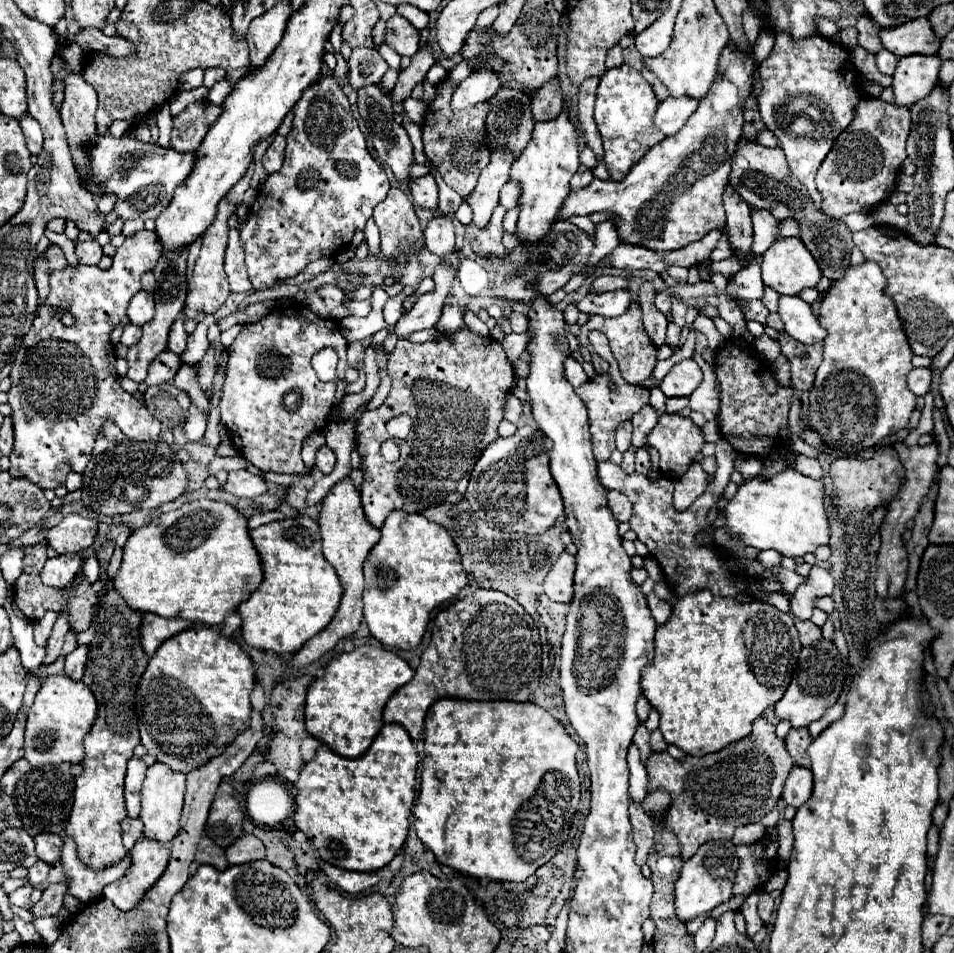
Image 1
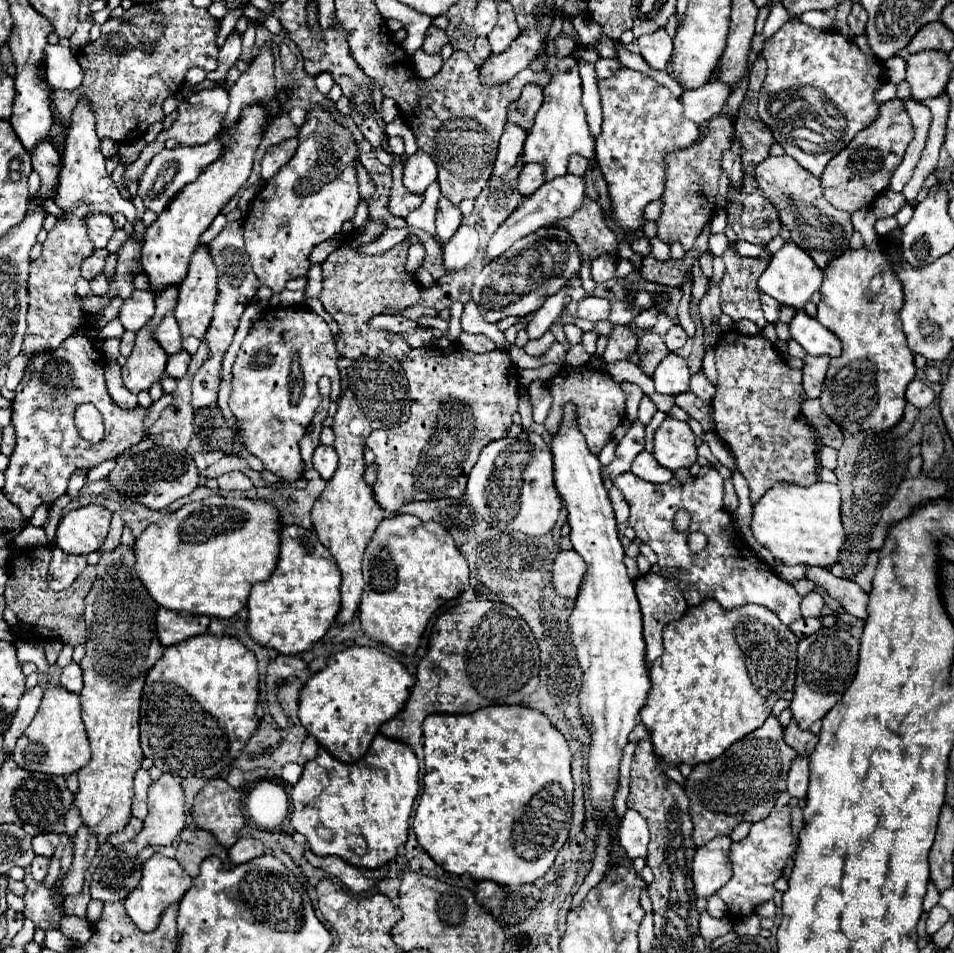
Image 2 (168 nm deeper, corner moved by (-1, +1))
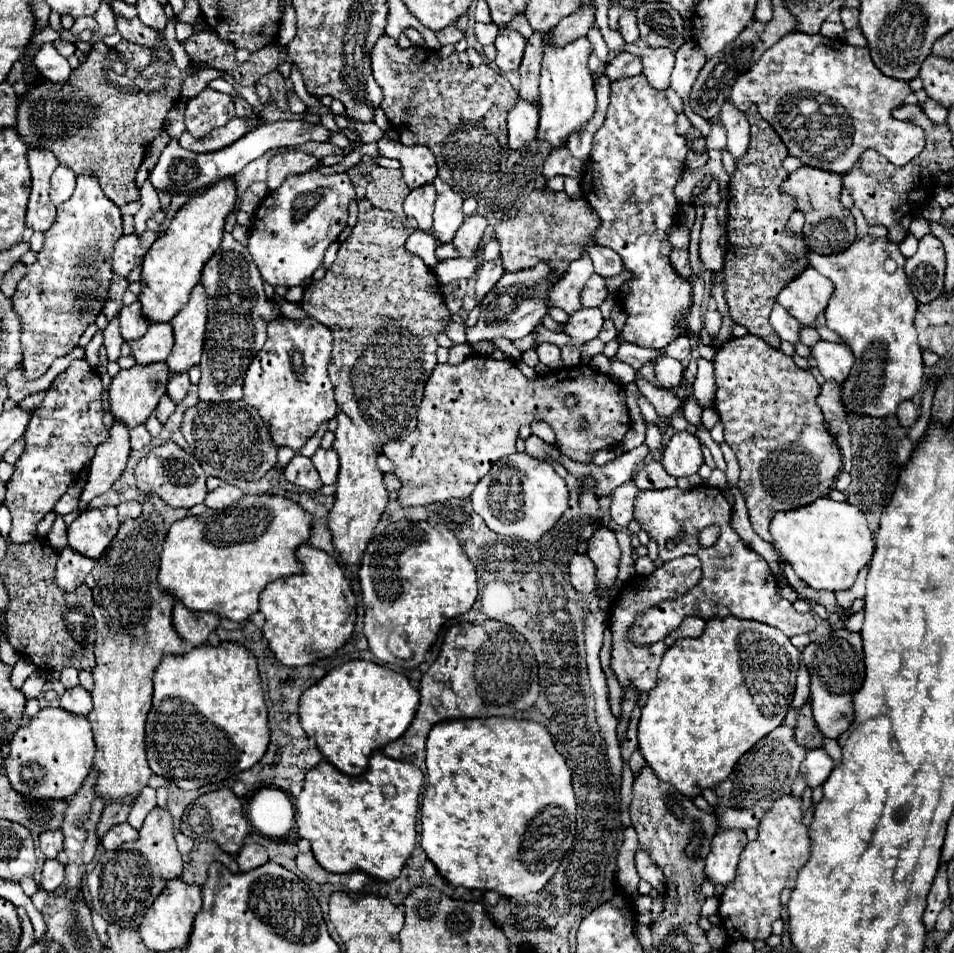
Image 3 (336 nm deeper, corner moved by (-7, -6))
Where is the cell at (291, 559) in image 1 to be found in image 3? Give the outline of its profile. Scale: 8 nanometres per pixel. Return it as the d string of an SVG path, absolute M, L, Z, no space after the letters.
M301 544L297 558L303 564L303 574L273 580L259 596L259 610L265 614L263 636L273 656L285 666L305 666L331 656L351 638L357 618L357 600L339 562L311 544Z

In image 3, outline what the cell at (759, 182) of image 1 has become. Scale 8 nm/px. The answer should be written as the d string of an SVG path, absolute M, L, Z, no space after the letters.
M801 166L799 170L791 172L791 176L785 180L783 190L795 196L797 210L805 212L805 228L803 236L809 244L809 248L817 254L833 254L843 252L857 240L855 236L855 222L847 208L841 208L839 196L841 196L841 176L833 172L825 172L813 166Z

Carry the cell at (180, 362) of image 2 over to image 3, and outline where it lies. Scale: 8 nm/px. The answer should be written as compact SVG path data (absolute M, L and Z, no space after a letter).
M175 374L167 386L167 396L179 404L185 396L187 396L187 390L189 390L189 376L187 374Z

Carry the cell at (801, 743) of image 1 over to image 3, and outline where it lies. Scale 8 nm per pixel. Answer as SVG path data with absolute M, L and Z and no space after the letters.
M809 700L799 710L799 720L795 726L795 740L805 748L821 748L823 746L821 730L813 724L813 712L811 712Z

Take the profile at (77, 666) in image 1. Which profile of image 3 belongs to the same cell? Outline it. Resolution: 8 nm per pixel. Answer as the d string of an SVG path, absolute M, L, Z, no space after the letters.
M81 686L65 690L65 694L59 700L59 706L65 712L71 712L77 716L87 716L91 712L91 694L85 692Z

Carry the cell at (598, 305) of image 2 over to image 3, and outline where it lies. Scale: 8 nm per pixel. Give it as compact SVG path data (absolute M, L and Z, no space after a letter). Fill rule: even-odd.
M581 308L575 314L569 316L569 320L563 326L563 332L569 336L569 346L563 346L561 358L565 366L577 366L579 360L579 350L583 344L593 340L603 326L603 316L599 308ZM567 348L571 352L567 352Z

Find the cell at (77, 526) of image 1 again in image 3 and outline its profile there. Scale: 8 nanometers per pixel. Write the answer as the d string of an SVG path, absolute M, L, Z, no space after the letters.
M89 508L81 512L79 518L67 528L67 544L87 558L99 558L117 534L117 528L117 508Z

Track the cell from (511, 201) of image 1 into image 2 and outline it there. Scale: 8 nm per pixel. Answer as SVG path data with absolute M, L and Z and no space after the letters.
M523 165L521 173L519 173L519 179L517 179L517 191L521 197L527 197L531 195L535 189L539 189L543 181L543 175L541 175L541 165Z

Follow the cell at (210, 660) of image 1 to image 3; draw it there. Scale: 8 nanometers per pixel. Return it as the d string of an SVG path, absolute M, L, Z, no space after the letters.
M237 642L219 646L203 644L183 656L163 656L153 674L153 708L147 716L147 762L149 768L183 790L223 782L255 766L269 746L267 706L261 690L257 658Z

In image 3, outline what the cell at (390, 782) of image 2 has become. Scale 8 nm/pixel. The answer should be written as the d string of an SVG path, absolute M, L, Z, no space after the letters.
M375 752L369 768L361 776L345 776L327 760L321 760L305 774L305 786L295 800L297 808L297 832L311 842L315 860L329 872L347 874L361 870L381 882L391 882L401 874L405 860L415 848L415 824L417 824L417 798L423 788L423 772L403 760L393 760L383 752Z

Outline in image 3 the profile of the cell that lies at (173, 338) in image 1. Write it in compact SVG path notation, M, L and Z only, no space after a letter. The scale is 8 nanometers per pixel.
M149 324L147 334L139 340L129 342L129 346L135 362L145 366L149 362L165 362L173 348L173 342L171 324Z

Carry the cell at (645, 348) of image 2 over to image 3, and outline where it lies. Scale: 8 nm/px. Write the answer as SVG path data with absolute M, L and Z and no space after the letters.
M637 380L637 386L639 386L639 390L643 392L643 396L655 406L657 416L659 416L657 428L661 430L661 434L665 434L667 428L669 428L667 420L669 420L669 416L679 408L681 400L679 400L677 396L673 396L671 392L667 392L667 390L663 390L663 388L657 388L657 386L649 384L647 380Z

